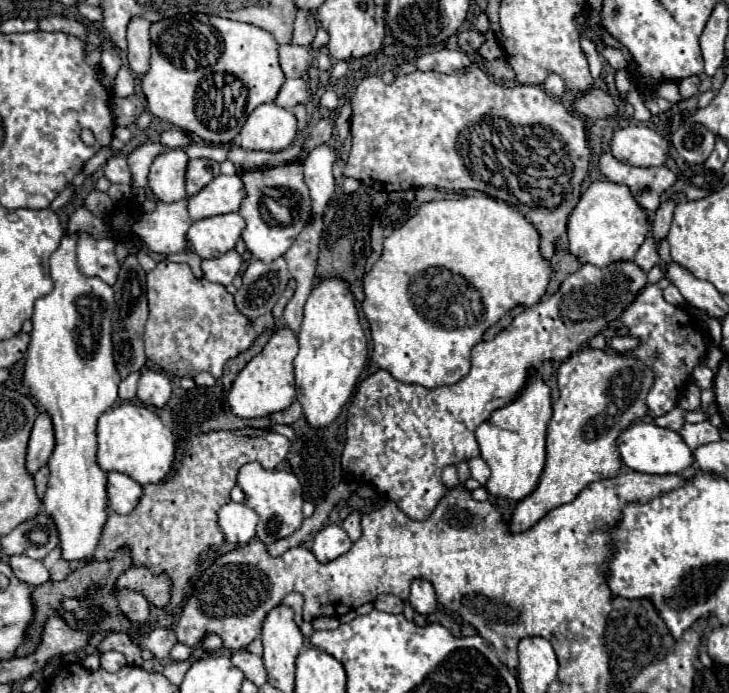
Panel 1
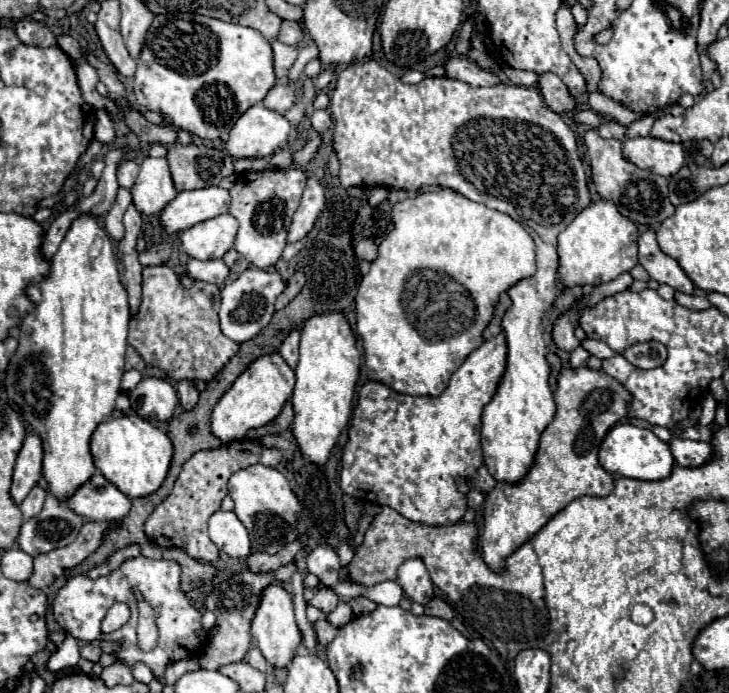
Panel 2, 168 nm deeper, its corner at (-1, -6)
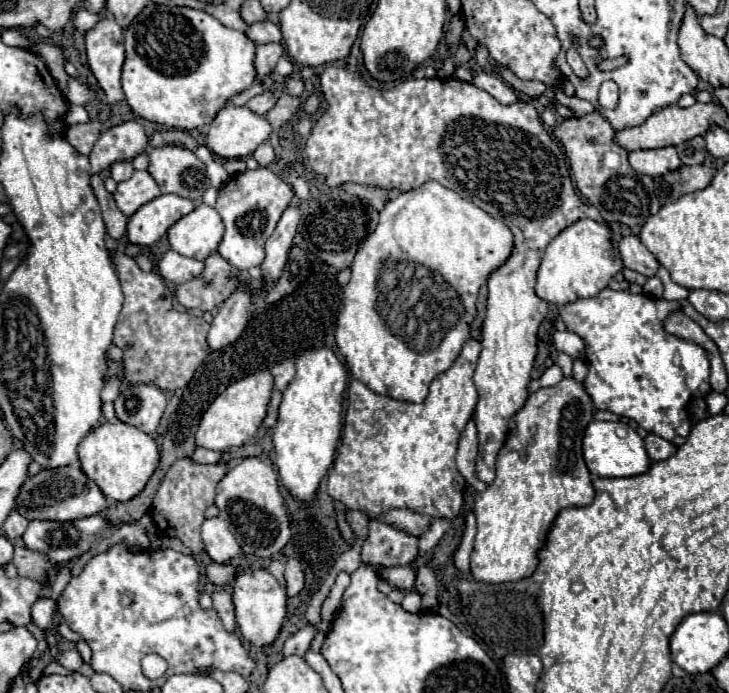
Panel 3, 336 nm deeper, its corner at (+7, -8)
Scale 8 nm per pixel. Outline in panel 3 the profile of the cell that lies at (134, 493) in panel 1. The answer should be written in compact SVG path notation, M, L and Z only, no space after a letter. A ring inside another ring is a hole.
M68 465L60 469L42 469L36 477L26 479L26 483L20 489L16 509L26 519L74 521L74 519L104 513L108 509L108 501L104 493L98 489L98 485L82 473L80 465Z

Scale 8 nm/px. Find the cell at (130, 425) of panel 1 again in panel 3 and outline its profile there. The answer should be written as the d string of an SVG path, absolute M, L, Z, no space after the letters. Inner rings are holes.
M122 421L102 423L102 425L94 427L80 441L78 457L82 463L82 471L102 489L102 493L108 499L114 499L114 501L134 499L146 487L148 479L152 477L152 473L160 461L156 441L148 433L144 433L132 425L126 425Z

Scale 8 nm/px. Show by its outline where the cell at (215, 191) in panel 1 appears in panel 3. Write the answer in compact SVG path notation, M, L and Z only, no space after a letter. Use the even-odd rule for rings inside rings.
M160 195L142 205L128 219L128 239L136 245L152 245L164 237L164 233L180 221L186 213L192 213L198 201L186 201L186 197Z

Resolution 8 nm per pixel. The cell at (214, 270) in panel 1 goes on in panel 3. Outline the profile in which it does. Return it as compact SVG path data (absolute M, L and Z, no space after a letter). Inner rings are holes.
M168 251L164 257L158 259L156 265L158 273L164 275L164 279L174 285L182 285L194 277L200 277L204 269L204 261L188 259L184 255L178 255L176 251Z

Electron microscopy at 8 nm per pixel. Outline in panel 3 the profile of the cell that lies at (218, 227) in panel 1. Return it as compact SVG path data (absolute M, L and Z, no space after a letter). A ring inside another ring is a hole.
M200 203L192 213L184 215L168 229L168 241L176 253L204 261L218 249L222 233L222 217L214 207Z

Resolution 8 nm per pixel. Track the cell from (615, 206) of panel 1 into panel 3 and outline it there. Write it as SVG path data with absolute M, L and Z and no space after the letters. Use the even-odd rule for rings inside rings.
M590 217L578 219L574 225L566 227L558 233L546 247L542 265L538 269L536 293L554 305L566 305L576 299L586 299L598 295L604 287L608 287L610 279L622 271L622 259L618 257L618 249L614 243L614 233L608 225L602 225Z

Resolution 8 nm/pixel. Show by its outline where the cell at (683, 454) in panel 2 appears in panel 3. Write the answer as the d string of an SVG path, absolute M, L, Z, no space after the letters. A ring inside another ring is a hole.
M648 435L644 439L644 443L646 443L646 451L652 461L666 461L666 457L672 457L678 451L674 443L670 443L658 435Z

